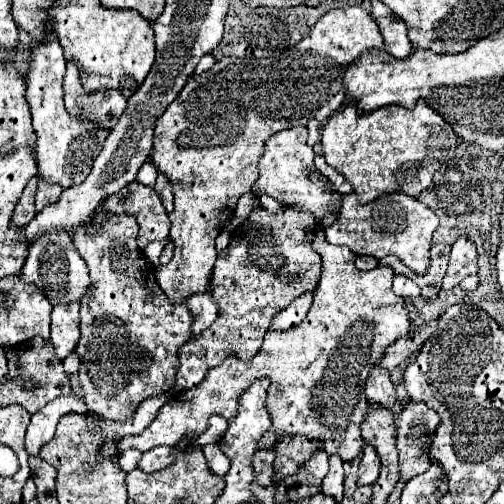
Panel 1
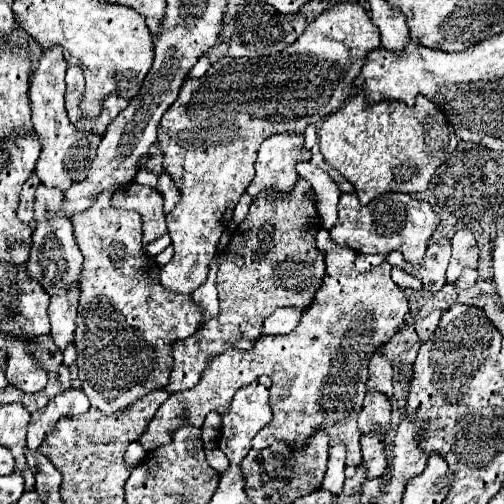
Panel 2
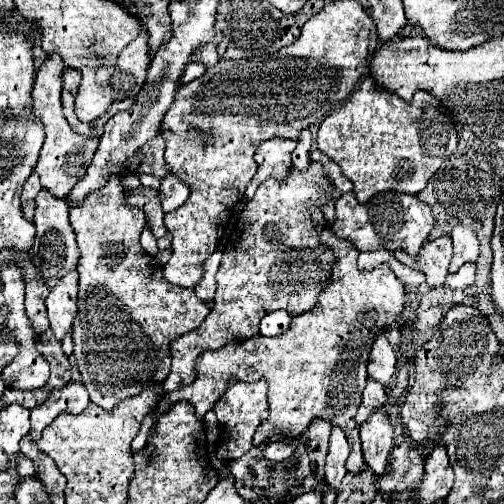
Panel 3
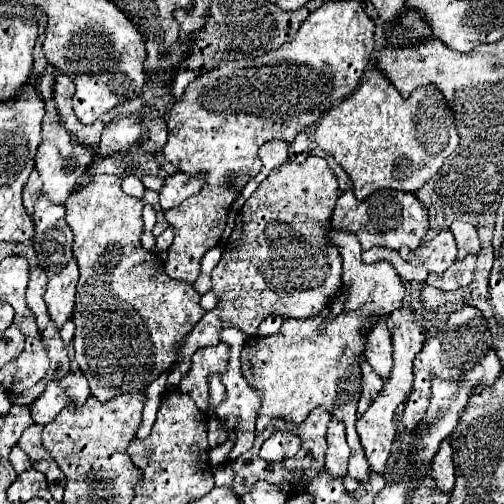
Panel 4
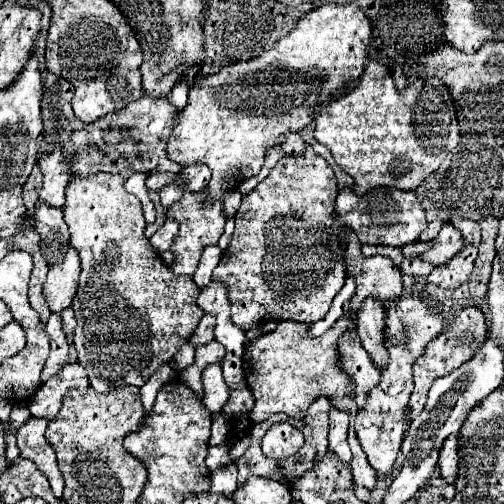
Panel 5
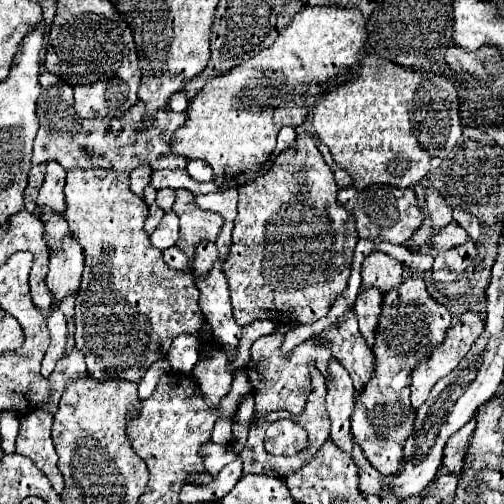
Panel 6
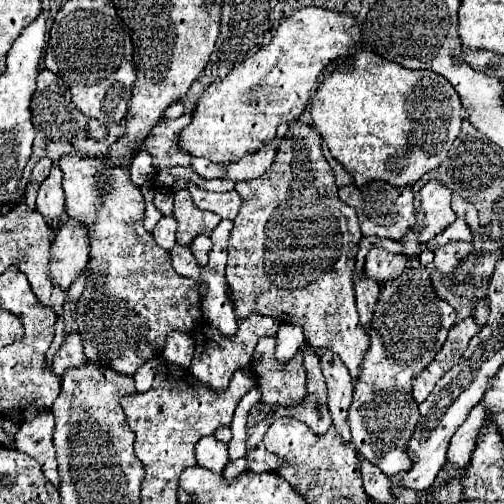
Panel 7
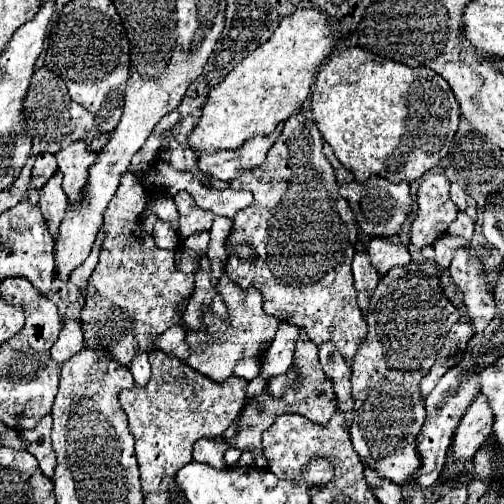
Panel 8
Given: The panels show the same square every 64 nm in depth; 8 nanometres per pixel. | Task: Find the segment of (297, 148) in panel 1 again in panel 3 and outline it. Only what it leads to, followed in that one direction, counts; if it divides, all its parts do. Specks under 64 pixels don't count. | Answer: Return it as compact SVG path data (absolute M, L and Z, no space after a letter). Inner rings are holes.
M270 138L262 142L256 150L256 162L258 162L258 172L254 174L252 182L246 186L246 196L252 198L256 188L266 180L266 178L284 178L292 166L290 154L296 148L296 140L286 140L286 138Z

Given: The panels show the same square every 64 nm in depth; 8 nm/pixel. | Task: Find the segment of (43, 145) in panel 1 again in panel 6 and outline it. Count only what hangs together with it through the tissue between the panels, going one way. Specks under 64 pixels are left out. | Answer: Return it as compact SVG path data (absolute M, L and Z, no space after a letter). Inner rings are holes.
M48 162L46 164L46 178L44 178L44 184L38 192L38 208L48 208L52 212L58 212L62 214L66 204L64 204L64 178L66 178L66 170L58 164L58 162Z

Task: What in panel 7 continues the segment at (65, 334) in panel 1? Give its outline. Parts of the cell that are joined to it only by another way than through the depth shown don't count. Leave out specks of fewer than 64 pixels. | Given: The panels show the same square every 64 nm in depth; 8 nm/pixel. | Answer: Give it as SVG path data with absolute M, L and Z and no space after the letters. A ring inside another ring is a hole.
M68 218L58 230L52 242L52 268L50 276L56 286L66 290L78 272L88 264L90 258L90 226L86 222Z

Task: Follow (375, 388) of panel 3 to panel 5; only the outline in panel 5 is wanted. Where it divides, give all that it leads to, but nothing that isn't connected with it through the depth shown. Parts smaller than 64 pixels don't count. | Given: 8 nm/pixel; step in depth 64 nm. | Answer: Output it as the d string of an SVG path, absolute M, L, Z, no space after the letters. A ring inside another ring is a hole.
M350 328L348 332L344 332L344 336L340 336L338 342L340 342L338 352L340 352L342 368L354 380L356 404L358 408L362 408L368 392L376 386L376 380L380 380L380 372L374 366L370 354L364 352L364 346L360 344L356 328Z

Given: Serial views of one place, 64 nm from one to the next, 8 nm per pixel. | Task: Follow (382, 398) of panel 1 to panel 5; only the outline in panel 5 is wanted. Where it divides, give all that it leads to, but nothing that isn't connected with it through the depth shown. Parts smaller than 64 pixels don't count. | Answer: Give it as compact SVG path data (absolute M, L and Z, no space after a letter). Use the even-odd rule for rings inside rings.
M368 296L360 310L356 312L356 326L358 326L358 336L364 344L364 348L368 350L368 354L372 356L374 364L378 368L382 368L386 362L388 362L388 352L384 352L384 334L382 334L382 328L384 328L384 306Z

